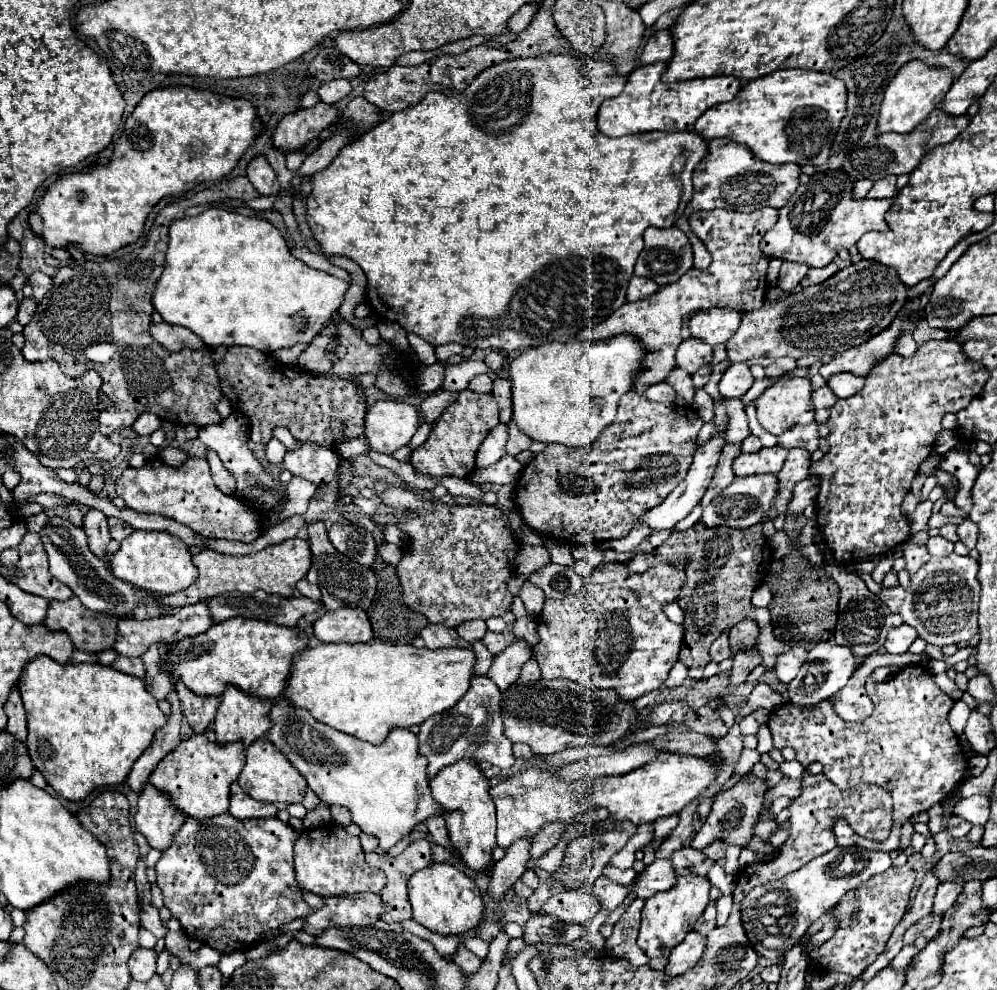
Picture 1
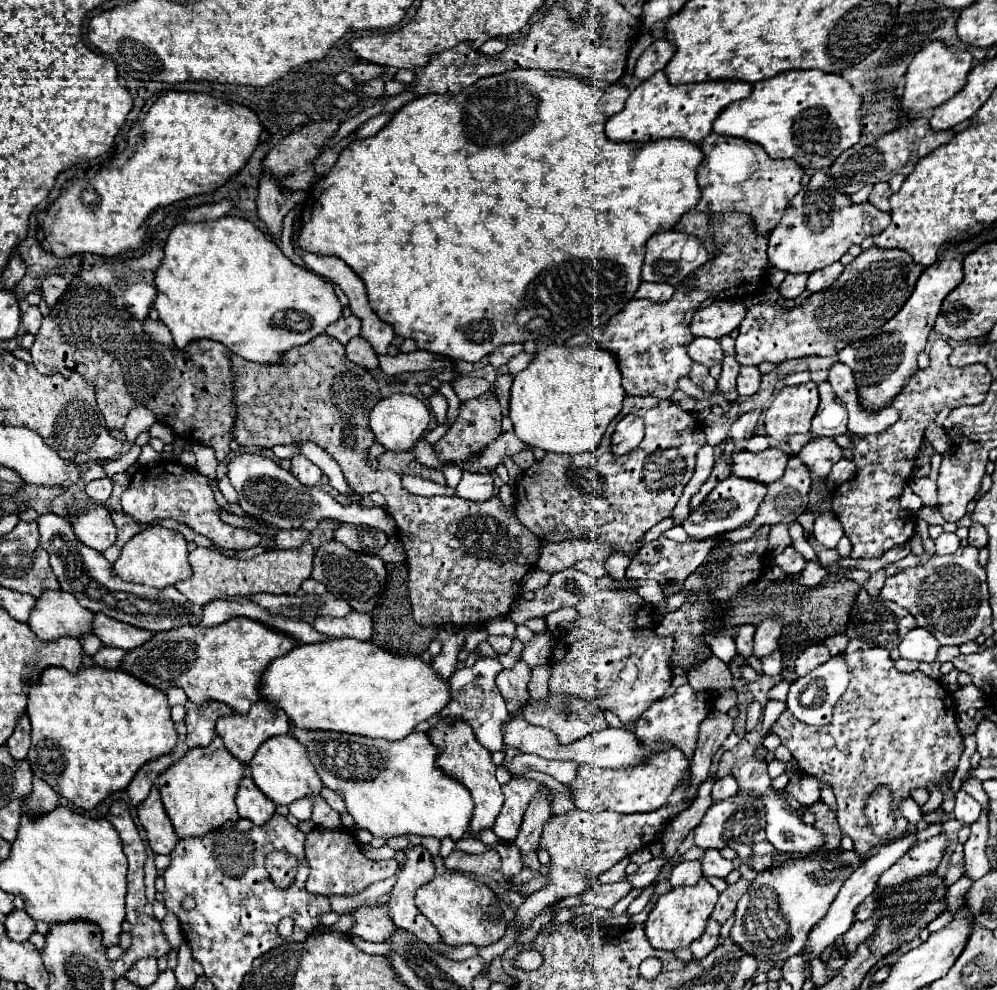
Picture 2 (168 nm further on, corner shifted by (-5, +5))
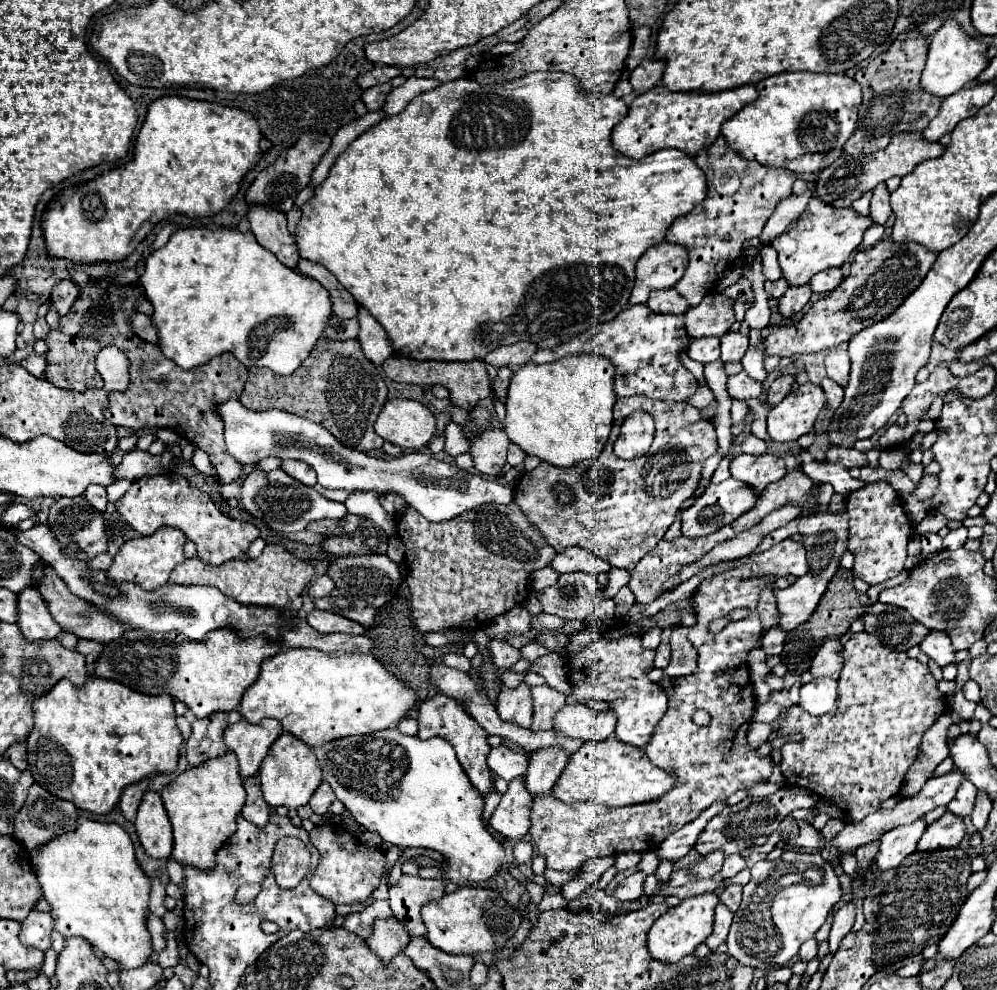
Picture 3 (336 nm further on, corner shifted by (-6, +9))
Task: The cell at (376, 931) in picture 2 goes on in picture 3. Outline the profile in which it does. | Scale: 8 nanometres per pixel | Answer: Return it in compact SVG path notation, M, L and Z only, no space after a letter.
M396 919L390 921L378 921L374 925L374 933L370 939L366 939L368 947L382 959L382 963L390 963L398 953L402 953L408 945L406 927L398 923Z

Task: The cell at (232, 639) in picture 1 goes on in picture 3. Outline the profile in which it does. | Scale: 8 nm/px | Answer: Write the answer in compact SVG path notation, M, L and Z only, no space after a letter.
M128 629L120 639L104 645L94 663L94 677L118 681L146 695L168 693L182 701L198 719L216 711L238 709L242 693L256 681L260 663L276 655L280 647L270 647L266 639L238 643L230 631L212 631L202 641L190 641L182 633L154 633Z

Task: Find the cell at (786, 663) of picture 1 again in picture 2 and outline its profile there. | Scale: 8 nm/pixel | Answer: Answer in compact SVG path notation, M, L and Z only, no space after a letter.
M823 645L807 647L795 661L795 675L797 677L807 675L813 667L817 667L817 663L823 663L825 659L829 659L829 651Z

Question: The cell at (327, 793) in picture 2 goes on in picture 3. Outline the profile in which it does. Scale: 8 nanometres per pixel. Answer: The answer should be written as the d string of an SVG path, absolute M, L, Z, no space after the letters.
M322 781L322 783L320 783L320 787L316 789L316 793L312 795L312 799L308 801L308 805L310 805L310 809L312 809L314 813L324 815L324 813L328 811L330 803L332 803L334 799L336 799L336 795L334 795L332 787L330 787L326 781Z

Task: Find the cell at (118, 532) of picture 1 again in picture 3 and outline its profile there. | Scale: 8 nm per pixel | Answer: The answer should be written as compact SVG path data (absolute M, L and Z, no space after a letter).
M108 503L108 509L104 513L104 525L106 525L106 537L108 537L108 553L112 557L126 541L136 537L136 531L132 531L132 527L122 519L122 515L118 515L112 503Z

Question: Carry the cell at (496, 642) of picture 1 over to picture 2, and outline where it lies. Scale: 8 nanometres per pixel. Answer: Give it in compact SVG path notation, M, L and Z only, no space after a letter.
M491 635L489 639L489 645L497 651L497 653L507 653L509 649L511 649L511 637L507 637L507 635Z

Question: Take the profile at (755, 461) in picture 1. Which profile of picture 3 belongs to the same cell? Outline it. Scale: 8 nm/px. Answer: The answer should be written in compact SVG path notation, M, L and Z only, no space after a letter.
M772 453L766 455L738 455L730 463L730 473L734 479L748 485L754 493L762 493L766 485L780 481L788 471L782 457L776 457Z

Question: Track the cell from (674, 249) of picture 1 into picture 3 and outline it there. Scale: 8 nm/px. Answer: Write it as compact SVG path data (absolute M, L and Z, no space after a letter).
M660 243L652 247L636 265L636 283L630 295L630 305L646 303L650 291L674 287L686 269L688 251L682 245Z

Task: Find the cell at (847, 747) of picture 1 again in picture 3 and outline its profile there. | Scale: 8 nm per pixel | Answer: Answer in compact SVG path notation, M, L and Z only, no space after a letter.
M862 631L856 633L844 645L844 667L838 677L838 703L834 713L822 717L810 717L798 705L788 709L782 717L778 737L790 735L794 741L782 747L782 775L788 785L808 789L818 797L830 797L830 803L838 801L848 807L838 807L854 823L880 809L880 803L898 795L904 775L918 757L922 735L928 727L946 711L946 701L936 689L936 679L928 671L928 665L910 659L906 653L890 651L880 645L874 635Z

